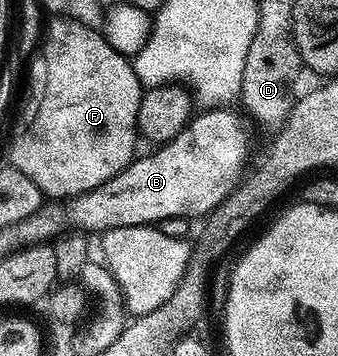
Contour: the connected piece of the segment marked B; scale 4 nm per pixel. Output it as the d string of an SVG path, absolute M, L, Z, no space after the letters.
M206 110L201 114L203 116L195 115L183 131L170 141L155 147L151 156L139 155L131 160L129 166L120 174L96 186L96 190L76 196L78 204L70 208L69 227L86 234L101 234L110 232L113 228L158 226L163 223L161 220L174 220L177 216L202 218L213 212L243 179L242 167L246 164L246 132L230 110Z

